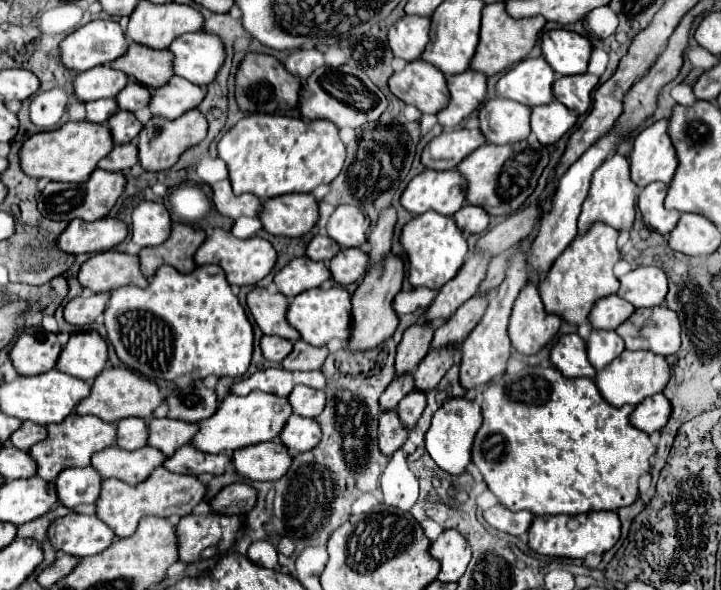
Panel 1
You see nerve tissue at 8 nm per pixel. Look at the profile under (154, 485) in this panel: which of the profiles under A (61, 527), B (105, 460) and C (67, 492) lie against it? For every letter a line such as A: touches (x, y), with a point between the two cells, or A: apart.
A: touches (106, 524)
B: touches (128, 483)
C: touches (100, 490)

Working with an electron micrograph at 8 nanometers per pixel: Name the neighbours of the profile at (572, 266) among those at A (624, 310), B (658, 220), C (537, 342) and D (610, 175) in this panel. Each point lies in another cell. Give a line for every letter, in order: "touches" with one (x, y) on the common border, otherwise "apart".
A: touches (596, 301)
B: apart
C: touches (543, 304)
D: touches (600, 222)

